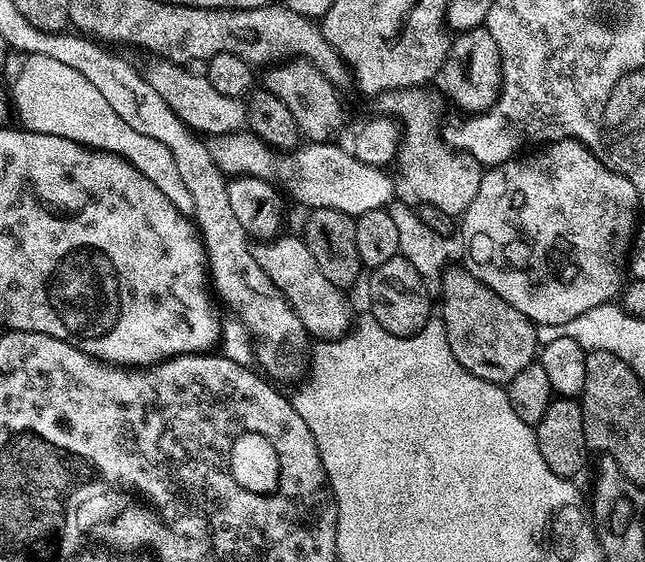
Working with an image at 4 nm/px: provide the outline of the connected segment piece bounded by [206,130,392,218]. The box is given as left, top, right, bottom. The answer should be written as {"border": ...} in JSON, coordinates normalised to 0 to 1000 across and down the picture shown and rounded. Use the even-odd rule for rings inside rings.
{"border":[[[364,231],[361,235],[338,235],[321,244],[319,254],[326,267],[326,281],[355,315],[392,313],[400,320],[412,320],[426,331],[436,343],[454,349],[465,363],[473,363],[473,372],[516,370],[530,374],[543,386],[558,384],[574,374],[597,368],[608,349],[608,320],[600,313],[600,304],[586,301],[572,292],[555,288],[544,269],[519,263],[515,253],[478,253],[451,267],[429,267],[403,249],[389,231]]]}

